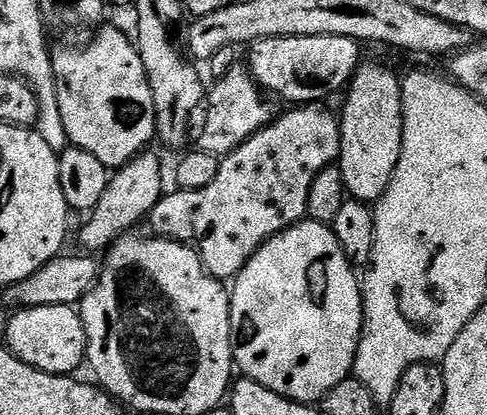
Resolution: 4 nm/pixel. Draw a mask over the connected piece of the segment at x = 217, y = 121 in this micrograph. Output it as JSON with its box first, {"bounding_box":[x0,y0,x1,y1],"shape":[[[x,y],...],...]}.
{"bounding_box":[199,64,278,156],"shape":[[[240,64],[232,66],[230,72],[226,72],[226,76],[215,79],[207,91],[206,111],[208,110],[208,115],[205,116],[204,127],[200,130],[199,149],[221,156],[234,152],[246,140],[250,140],[250,136],[254,136],[262,128],[269,126],[278,117],[278,110],[275,110],[268,101],[270,101],[269,95],[260,89],[256,79],[252,77],[251,70]]]}

